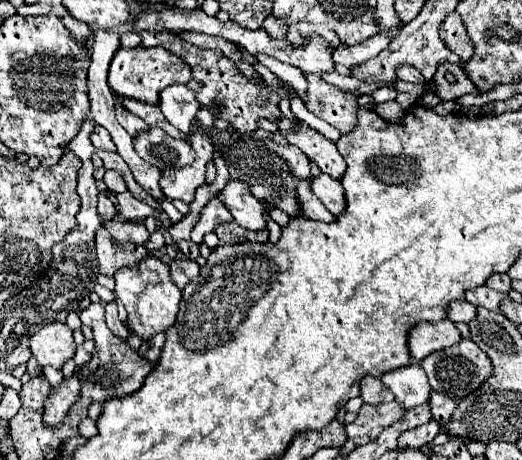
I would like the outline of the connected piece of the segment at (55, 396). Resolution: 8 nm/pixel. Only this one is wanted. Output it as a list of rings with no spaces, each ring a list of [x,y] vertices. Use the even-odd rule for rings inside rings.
[[[75,374],[71,378],[63,378],[59,386],[53,386],[43,402],[43,426],[45,428],[61,426],[63,416],[71,408],[71,402],[77,400],[77,394],[79,394],[79,382]]]

